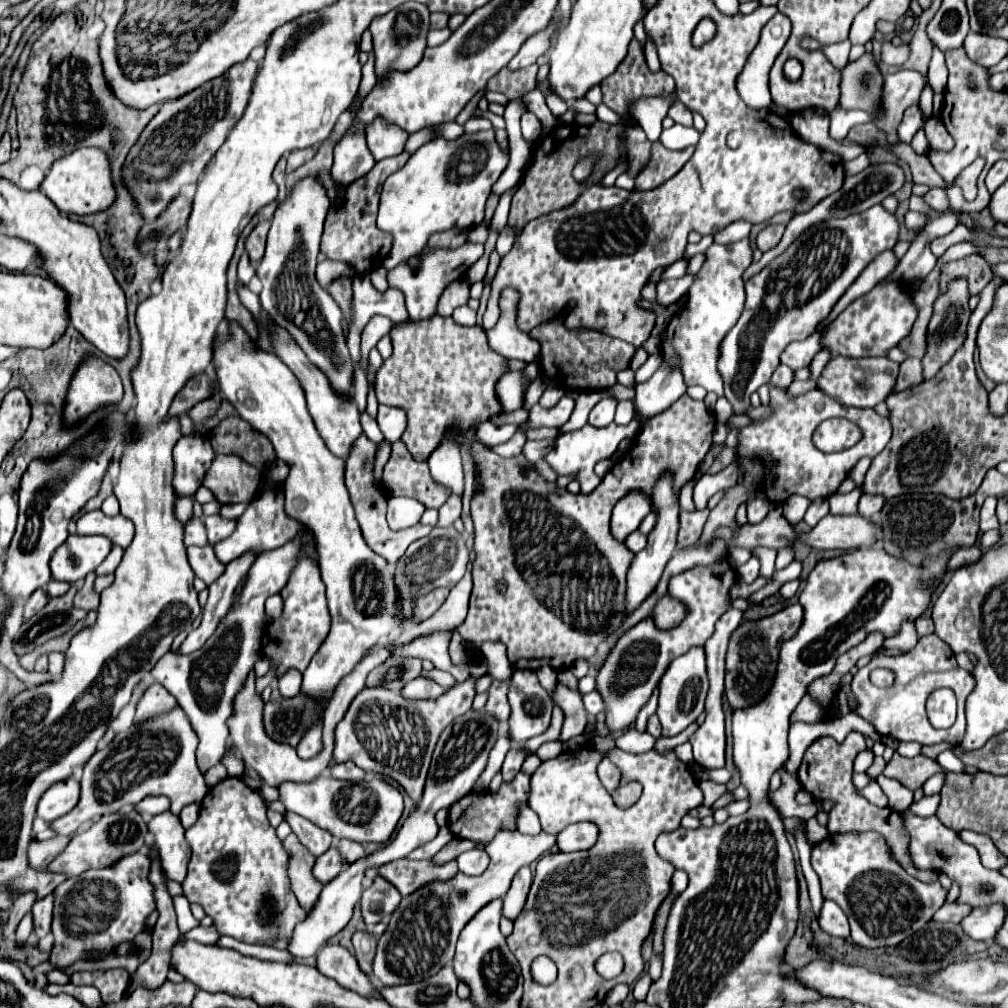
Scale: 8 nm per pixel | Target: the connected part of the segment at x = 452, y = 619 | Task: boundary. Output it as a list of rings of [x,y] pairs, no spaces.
[[[467,570],[467,574],[451,590],[449,598],[445,600],[445,606],[439,608],[439,612],[433,618],[427,618],[423,624],[409,626],[407,636],[401,636],[399,640],[409,642],[417,634],[427,634],[427,632],[433,632],[433,630],[447,630],[447,628],[455,630],[455,626],[459,626],[461,620],[465,620],[465,616],[467,616],[471,586],[473,586],[473,578],[471,578],[471,570]]]

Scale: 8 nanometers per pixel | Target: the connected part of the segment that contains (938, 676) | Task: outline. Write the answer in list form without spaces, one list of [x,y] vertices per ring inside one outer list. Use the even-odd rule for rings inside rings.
[[[929,634],[929,636],[921,636],[917,646],[905,654],[899,654],[899,656],[887,656],[881,652],[873,654],[871,662],[867,666],[863,666],[857,672],[857,676],[853,676],[851,688],[859,702],[857,714],[863,716],[865,720],[869,720],[881,736],[891,736],[895,740],[917,740],[921,744],[939,744],[939,742],[957,744],[965,736],[965,726],[967,726],[965,698],[973,690],[973,682],[975,682],[973,674],[957,666],[955,654],[949,648],[949,644],[943,642],[941,638],[937,638],[937,634]],[[877,666],[889,666],[891,670],[895,670],[897,678],[891,688],[877,688],[871,684],[869,672]],[[945,686],[955,690],[955,694],[957,694],[957,700],[959,700],[957,722],[947,730],[937,730],[931,724],[927,724],[925,704],[933,690],[945,688]]]

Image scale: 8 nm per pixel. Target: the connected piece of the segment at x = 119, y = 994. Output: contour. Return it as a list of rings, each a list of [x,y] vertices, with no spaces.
[[[123,968],[115,970],[95,970],[95,972],[75,972],[71,976],[73,984],[85,984],[85,986],[95,986],[101,992],[101,1000],[105,1004],[119,1002],[129,988],[131,976]]]

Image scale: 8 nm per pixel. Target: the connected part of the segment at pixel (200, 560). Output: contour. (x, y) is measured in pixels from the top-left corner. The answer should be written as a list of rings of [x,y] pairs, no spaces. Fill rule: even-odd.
[[[189,546],[187,558],[189,558],[189,564],[191,564],[195,576],[201,578],[207,586],[213,584],[225,570],[225,564],[221,564],[217,560],[211,546]]]

